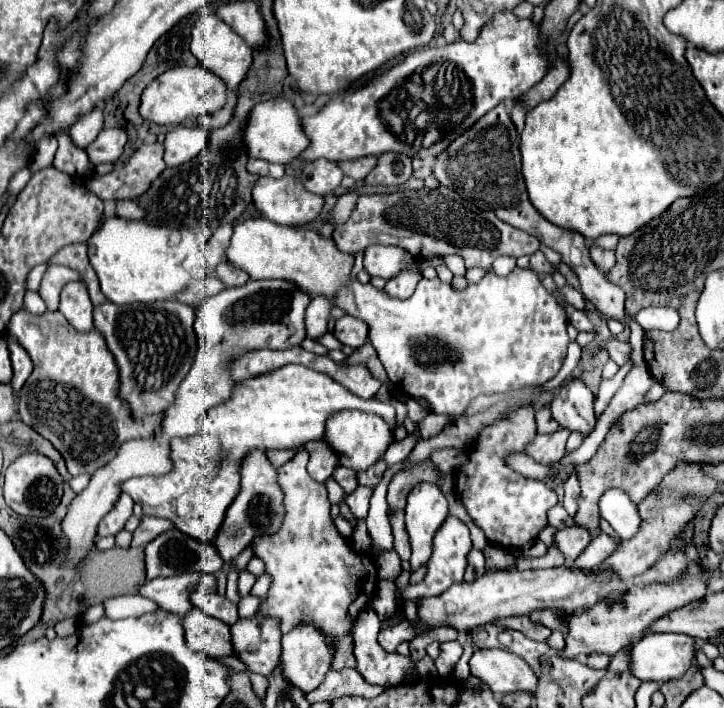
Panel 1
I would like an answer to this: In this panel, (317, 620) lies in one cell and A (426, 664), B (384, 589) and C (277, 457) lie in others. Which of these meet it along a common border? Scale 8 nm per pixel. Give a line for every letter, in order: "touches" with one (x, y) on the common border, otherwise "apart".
A: touches (353, 638)
B: touches (373, 593)
C: touches (288, 460)

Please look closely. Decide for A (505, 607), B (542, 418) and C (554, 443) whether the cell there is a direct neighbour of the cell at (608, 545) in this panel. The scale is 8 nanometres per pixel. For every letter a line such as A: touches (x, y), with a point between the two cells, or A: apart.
A: touches (581, 568)
B: apart
C: apart

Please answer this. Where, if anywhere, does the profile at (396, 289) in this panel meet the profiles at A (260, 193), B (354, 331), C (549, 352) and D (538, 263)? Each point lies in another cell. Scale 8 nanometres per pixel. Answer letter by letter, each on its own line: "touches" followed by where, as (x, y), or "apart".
A: apart
B: apart
C: touches (403, 298)
D: apart

